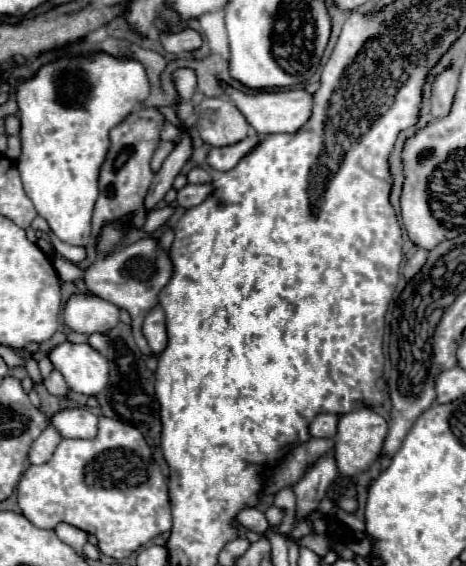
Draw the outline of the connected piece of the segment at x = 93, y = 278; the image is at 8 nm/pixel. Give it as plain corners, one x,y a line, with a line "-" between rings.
148,235
148,237
144,237
132,245
116,249
108,257
98,257
96,263
86,269
84,281
86,281
88,289
92,293
96,293
100,299
106,299
106,301
114,303
116,307
126,309
130,313
134,341
144,355
150,355
152,349
146,343
140,327
142,327
146,313
158,305
158,293
172,279
172,273
174,273
174,265
172,265
168,251
160,247
160,241
156,237

